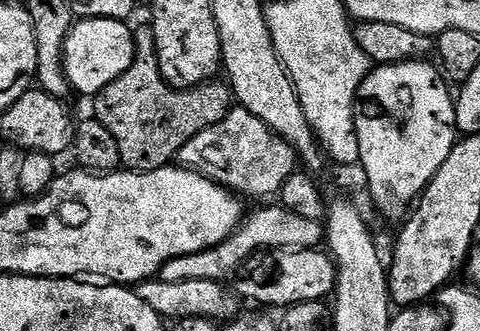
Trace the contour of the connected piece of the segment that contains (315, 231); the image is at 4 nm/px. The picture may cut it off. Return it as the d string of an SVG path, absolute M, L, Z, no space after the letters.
M280 204L265 206L254 214L246 213L241 225L231 236L227 236L227 240L223 240L223 244L187 256L175 256L164 262L159 277L170 284L180 284L182 280L225 282L236 279L241 265L260 250L311 250L320 247L324 238L325 226L321 222L295 216L295 212Z

